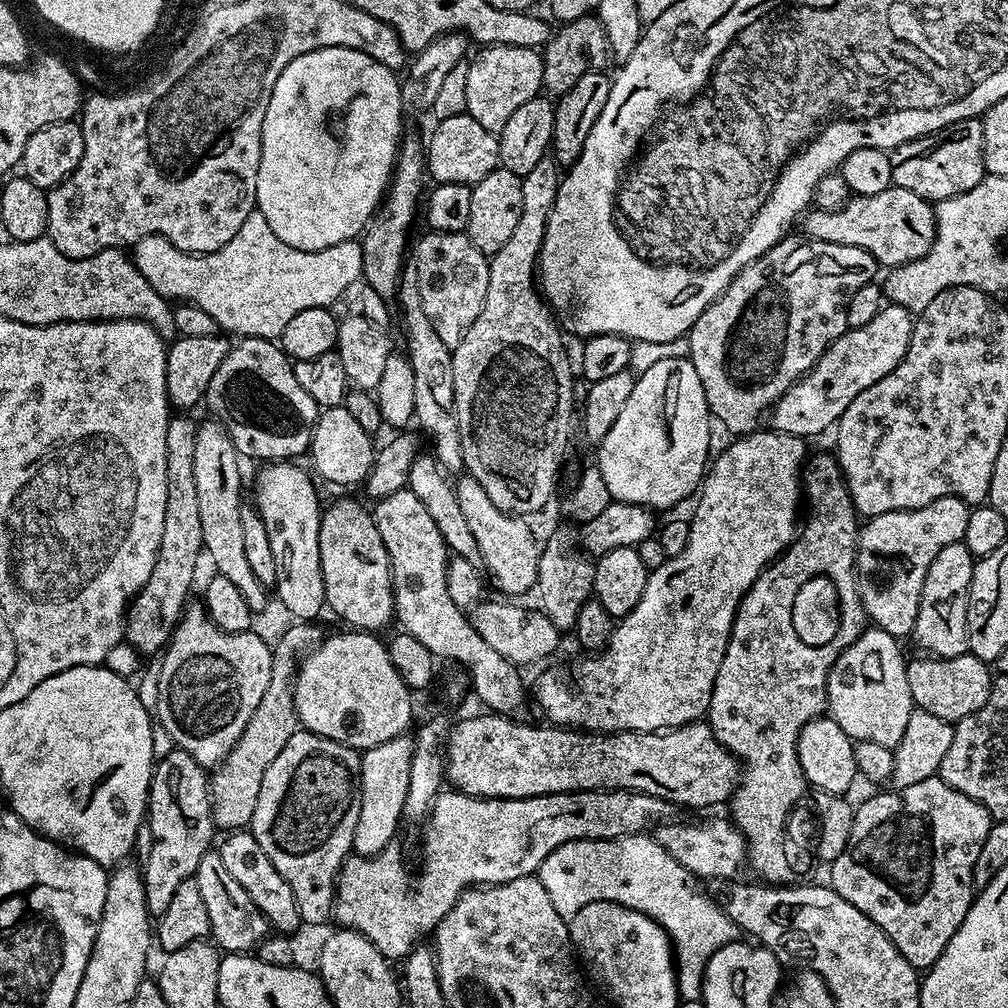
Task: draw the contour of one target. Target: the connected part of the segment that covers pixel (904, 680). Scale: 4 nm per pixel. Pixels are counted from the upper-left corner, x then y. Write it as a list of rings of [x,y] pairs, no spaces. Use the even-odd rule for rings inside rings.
[[[869,626],[864,629],[854,643],[834,662],[828,672],[828,707],[830,718],[842,726],[842,730],[854,742],[878,742],[878,746],[895,749],[896,743],[906,730],[906,722],[910,722],[910,714],[914,711],[910,682],[908,681],[908,665],[906,655],[900,649],[901,641],[891,636],[886,630]]]

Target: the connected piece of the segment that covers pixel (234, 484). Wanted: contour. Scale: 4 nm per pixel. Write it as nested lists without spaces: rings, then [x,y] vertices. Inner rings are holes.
[[[208,418],[205,424],[201,423],[196,429],[196,441],[194,442],[194,483],[198,486],[198,511],[202,518],[202,538],[204,539],[204,552],[212,559],[215,571],[221,576],[230,578],[238,590],[242,590],[242,598],[251,606],[253,613],[260,614],[267,602],[269,593],[254,578],[254,570],[250,570],[250,562],[246,562],[246,546],[242,539],[242,514],[240,509],[240,463],[242,457],[237,452],[230,434],[224,425],[215,418]]]

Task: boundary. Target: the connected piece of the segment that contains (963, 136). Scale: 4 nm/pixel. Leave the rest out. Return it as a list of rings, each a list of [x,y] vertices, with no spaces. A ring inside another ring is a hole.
[[[973,118],[959,120],[932,136],[923,136],[917,140],[906,142],[901,148],[891,153],[892,157],[892,182],[902,190],[910,190],[910,194],[918,194],[929,202],[949,200],[966,190],[974,190],[978,182],[986,175],[984,170],[984,122],[983,119]]]

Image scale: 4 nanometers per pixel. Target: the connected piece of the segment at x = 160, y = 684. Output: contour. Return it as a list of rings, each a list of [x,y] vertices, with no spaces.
[[[189,603],[184,611],[180,613],[180,621],[176,624],[176,629],[172,632],[172,638],[168,641],[163,653],[164,661],[160,664],[160,677],[156,680],[156,712],[154,708],[154,716],[162,727],[168,731],[168,736],[173,740],[175,747],[181,752],[188,752],[199,762],[205,770],[211,770],[220,764],[226,758],[226,754],[230,754],[232,747],[238,742],[238,738],[242,734],[242,730],[246,730],[246,722],[250,722],[250,714],[254,714],[254,710],[258,710],[258,702],[262,702],[262,694],[266,694],[266,686],[270,682],[270,670],[272,669],[272,648],[260,636],[255,636],[255,631],[247,632],[227,632],[219,628],[216,623],[208,616],[208,609],[203,603]]]

